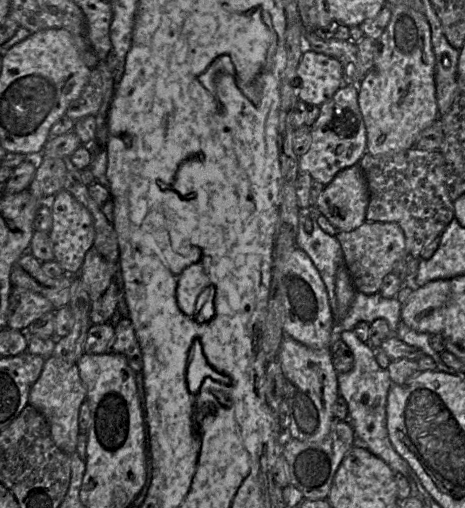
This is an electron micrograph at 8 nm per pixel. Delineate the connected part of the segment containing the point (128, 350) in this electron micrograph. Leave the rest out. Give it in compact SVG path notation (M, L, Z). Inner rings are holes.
M122 318L115 325L115 337L110 351L123 354L135 373L142 372L142 353L133 324L129 318Z

